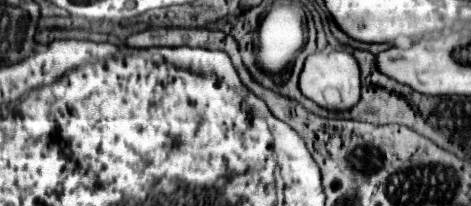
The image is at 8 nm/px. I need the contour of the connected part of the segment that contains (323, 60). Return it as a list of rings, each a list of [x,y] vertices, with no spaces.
[[[316,50],[304,62],[304,70],[300,74],[300,90],[324,108],[348,110],[352,104],[356,104],[356,100],[360,100],[360,68],[356,58],[344,50],[330,54]]]

